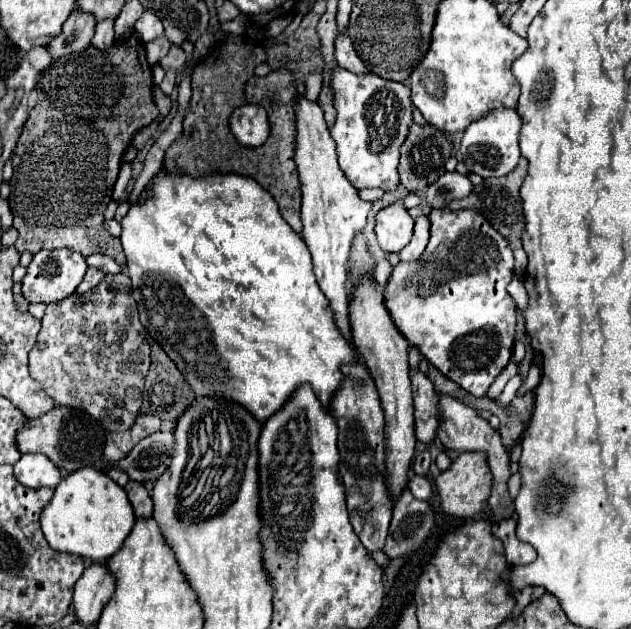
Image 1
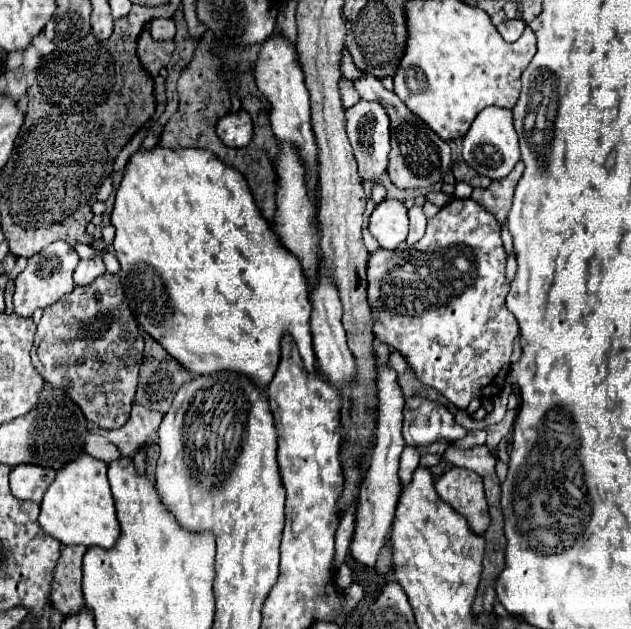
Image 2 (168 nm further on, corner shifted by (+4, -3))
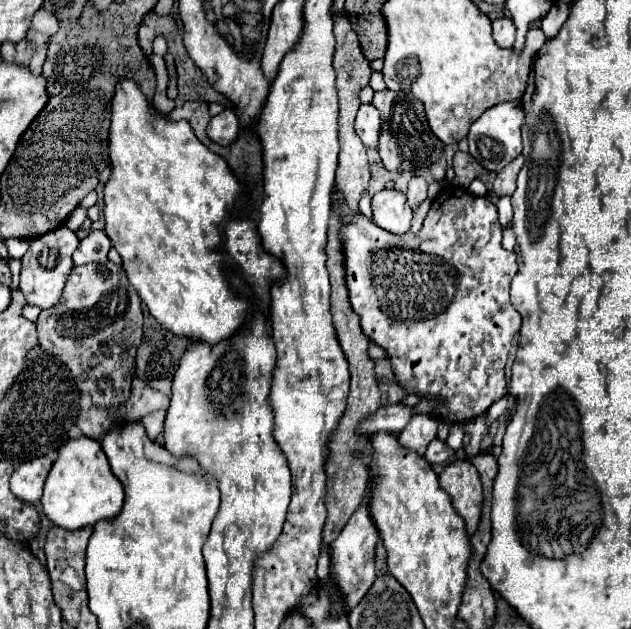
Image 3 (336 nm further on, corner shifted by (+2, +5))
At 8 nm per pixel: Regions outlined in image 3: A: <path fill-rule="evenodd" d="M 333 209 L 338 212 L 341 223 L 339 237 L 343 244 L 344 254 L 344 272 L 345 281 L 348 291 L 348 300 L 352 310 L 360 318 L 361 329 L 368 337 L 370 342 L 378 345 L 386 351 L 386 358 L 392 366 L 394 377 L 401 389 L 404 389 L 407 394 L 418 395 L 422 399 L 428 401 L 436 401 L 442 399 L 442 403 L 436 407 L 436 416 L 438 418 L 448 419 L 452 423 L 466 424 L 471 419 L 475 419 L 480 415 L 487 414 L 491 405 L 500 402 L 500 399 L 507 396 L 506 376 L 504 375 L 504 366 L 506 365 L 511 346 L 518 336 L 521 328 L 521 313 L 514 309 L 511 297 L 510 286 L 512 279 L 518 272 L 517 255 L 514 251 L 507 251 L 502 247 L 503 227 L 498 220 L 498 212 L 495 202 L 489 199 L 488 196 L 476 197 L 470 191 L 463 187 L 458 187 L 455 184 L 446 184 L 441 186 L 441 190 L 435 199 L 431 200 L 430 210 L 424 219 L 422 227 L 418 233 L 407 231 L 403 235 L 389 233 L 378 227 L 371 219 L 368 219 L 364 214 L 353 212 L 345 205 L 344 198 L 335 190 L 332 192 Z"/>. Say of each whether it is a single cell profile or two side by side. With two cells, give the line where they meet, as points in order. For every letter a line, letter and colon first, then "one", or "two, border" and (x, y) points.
A: one

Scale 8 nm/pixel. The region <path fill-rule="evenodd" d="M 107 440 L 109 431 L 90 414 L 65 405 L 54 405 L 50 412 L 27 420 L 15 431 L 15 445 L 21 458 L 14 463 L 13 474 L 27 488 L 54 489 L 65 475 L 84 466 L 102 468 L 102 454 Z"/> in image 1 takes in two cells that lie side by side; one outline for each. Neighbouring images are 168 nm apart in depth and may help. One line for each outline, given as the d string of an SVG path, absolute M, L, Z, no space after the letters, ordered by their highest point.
M54 405L50 412L39 418L27 420L24 426L18 427L18 431L15 431L15 445L19 454L44 454L64 476L84 466L102 468L102 454L107 440L109 431L106 431L98 420L82 410L65 405Z
M27 453L21 455L13 465L13 474L16 479L27 488L53 488L64 477L60 469L44 454Z

